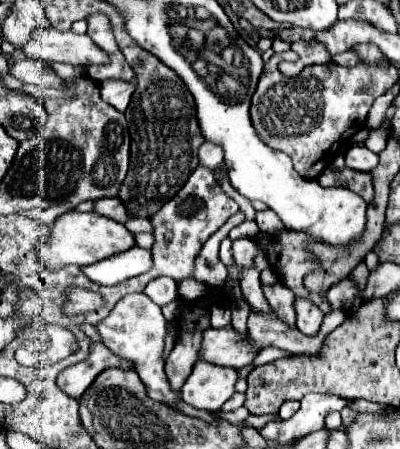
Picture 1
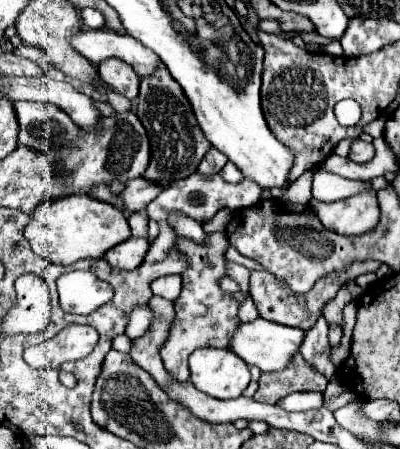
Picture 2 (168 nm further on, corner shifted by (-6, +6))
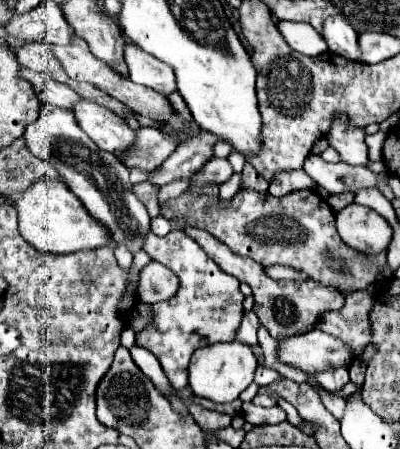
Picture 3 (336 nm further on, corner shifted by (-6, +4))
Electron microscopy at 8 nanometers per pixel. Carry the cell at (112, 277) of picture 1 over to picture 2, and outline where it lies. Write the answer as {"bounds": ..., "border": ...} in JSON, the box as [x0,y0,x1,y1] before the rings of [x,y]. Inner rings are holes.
{"bounds":[105,238,149,270],"border":[[[127,238],[123,244],[117,244],[115,248],[111,248],[111,252],[105,254],[105,260],[113,266],[113,268],[121,268],[121,270],[133,270],[143,262],[143,256],[149,250],[149,242],[143,238]]]}

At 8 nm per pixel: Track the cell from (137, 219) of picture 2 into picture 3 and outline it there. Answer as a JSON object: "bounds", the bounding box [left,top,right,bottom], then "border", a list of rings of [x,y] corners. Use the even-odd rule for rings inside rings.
{"bounds":[137,230,245,390],"border":[[[149,230],[143,250],[149,252],[153,260],[171,268],[181,280],[179,292],[169,302],[157,302],[151,306],[155,314],[153,326],[137,334],[137,344],[155,354],[171,386],[179,390],[187,386],[187,364],[197,348],[235,340],[243,318],[245,296],[239,290],[239,280],[225,274],[184,231],[173,230],[167,236],[159,237]]]}

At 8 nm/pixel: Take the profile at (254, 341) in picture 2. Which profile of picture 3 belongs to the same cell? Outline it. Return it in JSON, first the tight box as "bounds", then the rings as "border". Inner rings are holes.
{"bounds":[277,328,353,372],"border":[[[317,328],[299,336],[277,340],[277,360],[303,372],[319,372],[327,366],[343,366],[351,358],[353,354],[343,342],[323,334]]]}

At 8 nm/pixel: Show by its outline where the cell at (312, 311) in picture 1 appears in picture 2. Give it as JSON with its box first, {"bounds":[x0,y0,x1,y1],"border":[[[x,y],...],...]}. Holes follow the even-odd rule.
{"bounds":[300,316,339,380],"border":[[[321,316],[310,330],[306,332],[306,336],[303,340],[303,344],[300,346],[300,353],[303,358],[317,370],[321,372],[327,380],[337,380],[339,374],[339,366],[335,366],[329,358],[329,352],[331,352],[331,346],[329,346],[329,340],[327,340],[327,332],[329,332],[329,326],[325,322],[325,318]]]}

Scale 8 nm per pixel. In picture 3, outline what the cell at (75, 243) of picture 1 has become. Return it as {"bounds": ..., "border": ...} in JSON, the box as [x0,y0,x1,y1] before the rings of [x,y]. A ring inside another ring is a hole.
{"bounds":[15,178,111,254],"border":[[[43,178],[27,188],[15,200],[19,212],[19,232],[21,236],[39,252],[45,254],[73,254],[79,250],[95,250],[107,246],[111,236],[107,234],[107,226],[95,222],[87,210],[83,210],[83,202],[67,190],[67,184],[59,180]]]}

